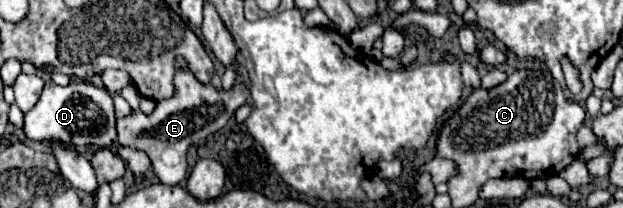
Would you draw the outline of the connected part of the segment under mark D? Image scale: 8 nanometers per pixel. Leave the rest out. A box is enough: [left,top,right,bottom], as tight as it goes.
[24,79,116,151]

